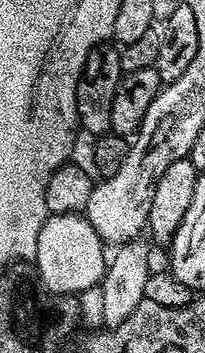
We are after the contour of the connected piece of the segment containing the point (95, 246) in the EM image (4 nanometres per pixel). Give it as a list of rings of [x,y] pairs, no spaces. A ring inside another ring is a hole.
[[[51,214],[39,231],[35,246],[34,270],[39,286],[51,295],[75,296],[88,288],[99,286],[107,271],[104,244],[90,223],[81,214]]]

